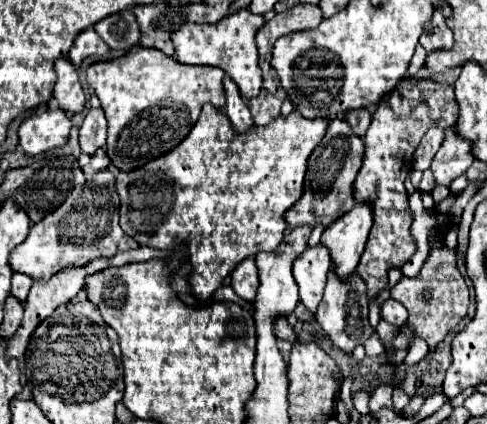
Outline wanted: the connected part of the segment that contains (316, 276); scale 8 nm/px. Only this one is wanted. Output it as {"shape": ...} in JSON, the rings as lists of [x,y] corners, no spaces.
{"shape":[[[321,245],[307,247],[293,263],[293,277],[299,285],[301,303],[311,311],[315,311],[321,301],[327,271],[331,265],[333,261],[329,259],[329,249]]]}

